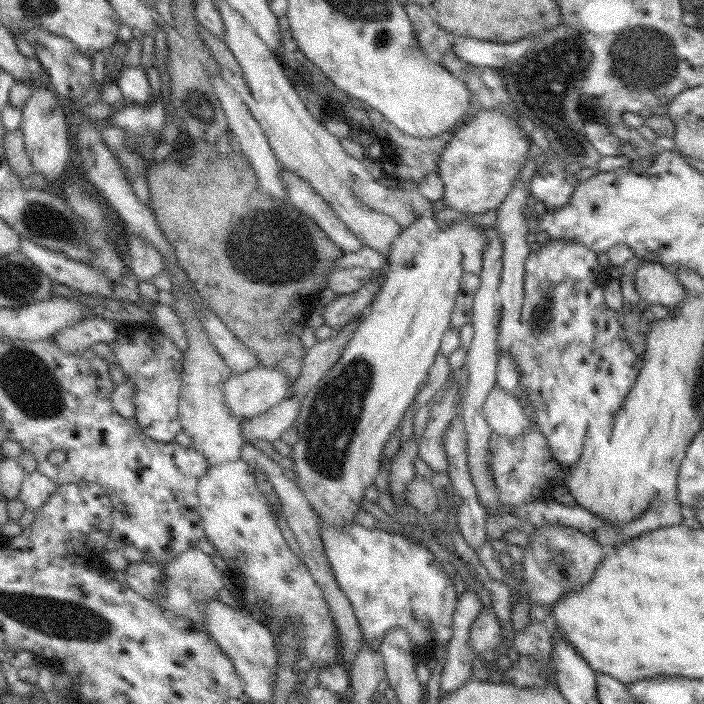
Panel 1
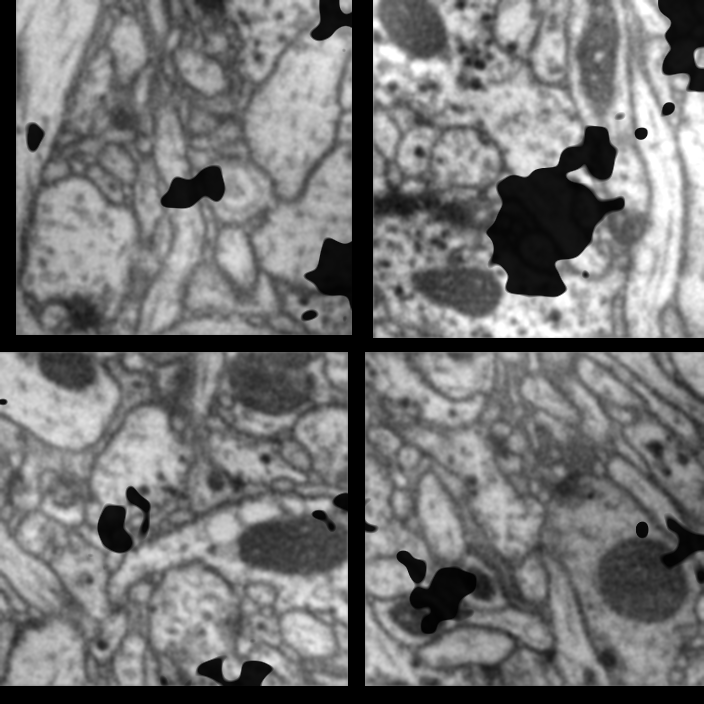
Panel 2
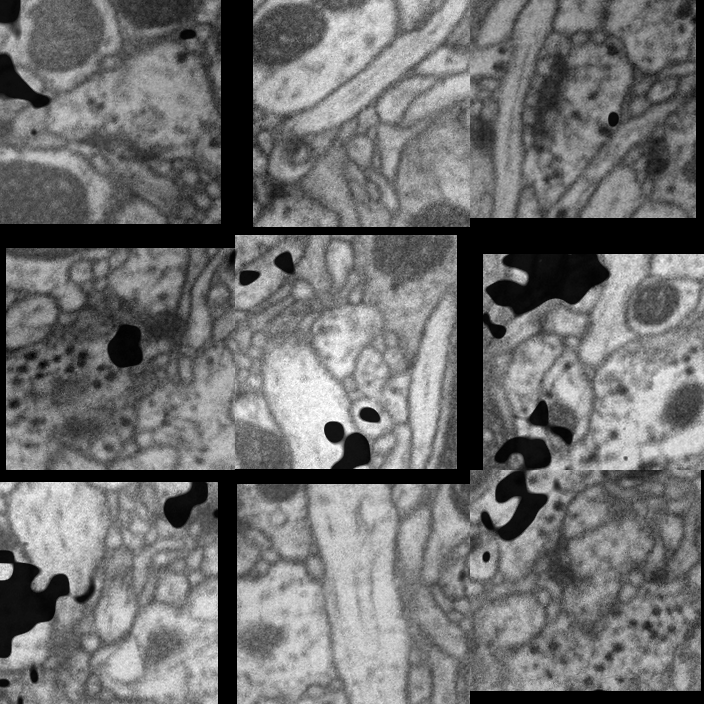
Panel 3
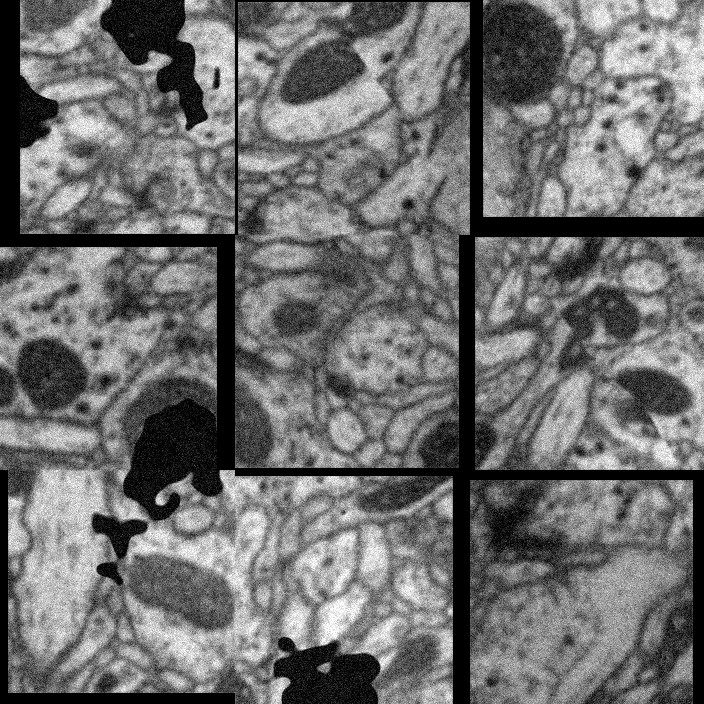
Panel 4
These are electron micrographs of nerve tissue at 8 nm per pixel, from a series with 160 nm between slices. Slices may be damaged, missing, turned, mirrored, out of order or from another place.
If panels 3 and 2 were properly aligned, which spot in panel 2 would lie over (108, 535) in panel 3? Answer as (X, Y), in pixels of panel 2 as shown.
(242, 153)

